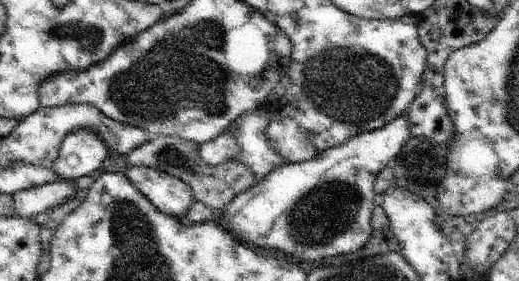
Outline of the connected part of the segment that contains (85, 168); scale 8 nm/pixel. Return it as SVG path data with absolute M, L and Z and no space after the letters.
M76 128L61 142L58 158L52 164L56 178L77 181L108 164L108 148L98 132Z

